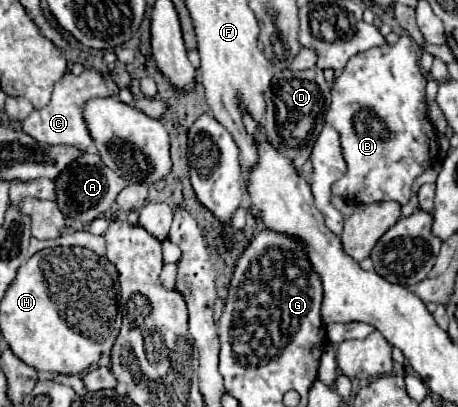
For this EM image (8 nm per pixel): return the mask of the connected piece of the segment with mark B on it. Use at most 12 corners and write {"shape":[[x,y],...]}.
{"shape":[[419,45],[351,57],[327,121],[349,203],[413,197],[437,157]]}

